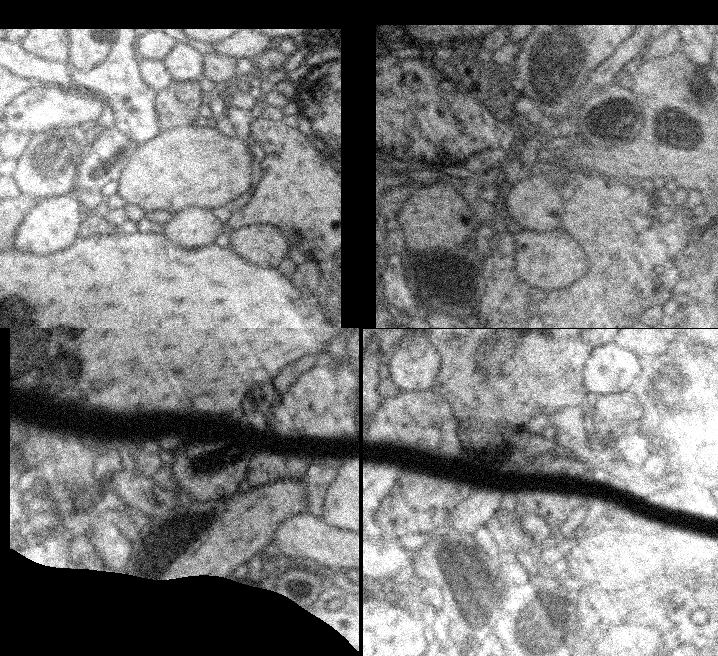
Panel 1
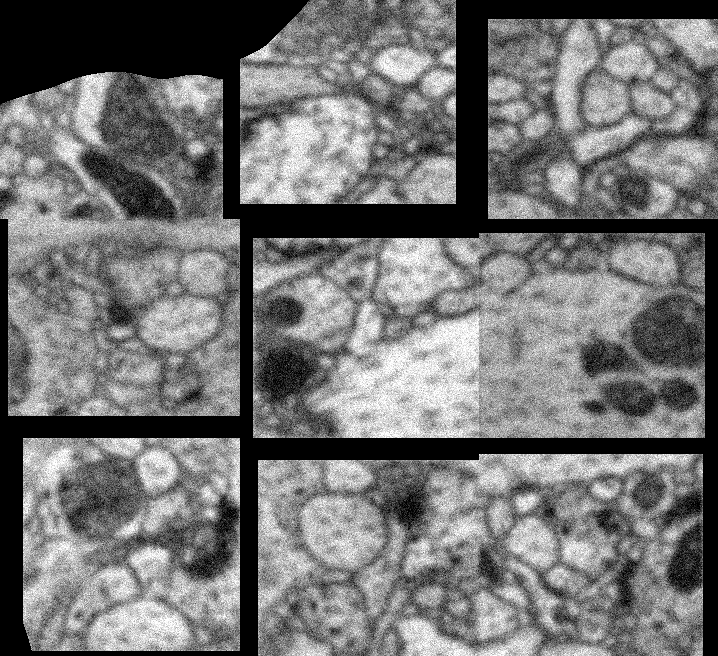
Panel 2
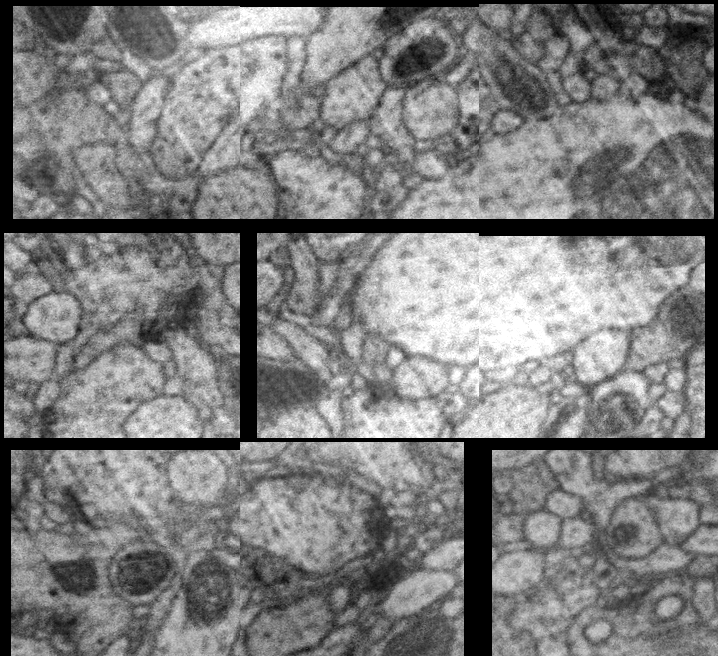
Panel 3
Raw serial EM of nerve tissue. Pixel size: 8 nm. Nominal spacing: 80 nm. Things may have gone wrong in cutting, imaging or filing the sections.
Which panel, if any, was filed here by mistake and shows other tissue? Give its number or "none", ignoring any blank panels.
none

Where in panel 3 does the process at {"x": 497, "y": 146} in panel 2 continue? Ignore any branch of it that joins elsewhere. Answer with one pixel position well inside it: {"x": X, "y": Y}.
{"x": 543, "y": 529}

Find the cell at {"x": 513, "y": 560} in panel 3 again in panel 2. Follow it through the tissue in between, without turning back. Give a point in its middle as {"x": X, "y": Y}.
{"x": 497, "y": 88}

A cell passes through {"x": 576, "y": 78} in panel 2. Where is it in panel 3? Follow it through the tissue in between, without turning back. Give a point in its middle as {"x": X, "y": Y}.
{"x": 573, "y": 469}

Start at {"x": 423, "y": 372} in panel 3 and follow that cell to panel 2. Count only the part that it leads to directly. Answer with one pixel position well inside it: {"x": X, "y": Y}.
{"x": 451, "y": 302}

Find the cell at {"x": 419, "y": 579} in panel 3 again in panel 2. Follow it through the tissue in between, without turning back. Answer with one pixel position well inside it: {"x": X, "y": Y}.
{"x": 403, "y": 63}

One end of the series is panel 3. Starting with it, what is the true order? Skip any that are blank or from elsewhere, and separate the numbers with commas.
3, 1, 2

